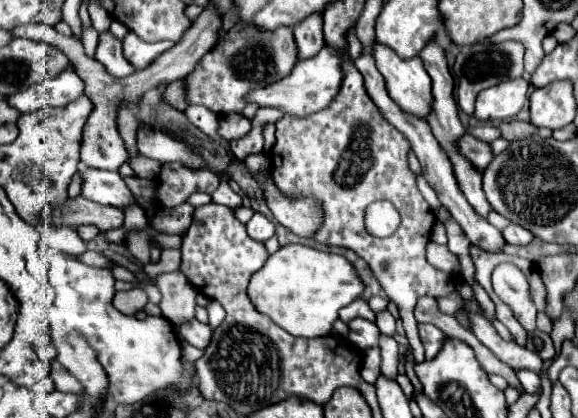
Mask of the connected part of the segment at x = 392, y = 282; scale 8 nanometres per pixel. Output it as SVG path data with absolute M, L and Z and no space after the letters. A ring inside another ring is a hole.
M346 51L342 59L342 72L344 73L344 85L340 91L340 97L332 101L326 109L306 115L306 117L294 117L294 115L284 115L280 121L276 121L276 143L272 147L272 179L276 187L288 195L288 197L308 197L312 195L314 199L320 201L320 207L324 211L322 225L316 229L312 239L324 245L336 245L336 247L346 247L352 249L358 257L362 257L370 269L374 271L376 279L380 281L382 289L386 291L388 299L398 305L400 319L408 337L410 351L414 355L414 361L424 361L424 349L420 345L416 321L414 321L414 307L420 297L448 297L454 291L452 277L434 265L428 263L426 259L426 245L430 243L430 231L432 225L436 223L436 217L426 203L426 199L420 195L416 187L416 179L412 169L408 167L408 139L394 127L390 125L380 109L372 103L370 95L364 89L362 75L356 71L353 60ZM372 201L390 201L400 217L402 223L396 229L394 235L390 237L372 237L366 233L364 227L364 211Z

